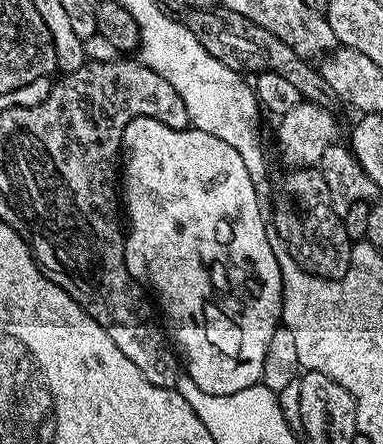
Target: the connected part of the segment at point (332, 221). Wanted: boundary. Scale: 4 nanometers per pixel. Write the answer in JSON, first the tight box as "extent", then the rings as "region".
{"extent":[273,166,353,281],"region":[[[315,166],[302,167],[300,176],[295,176],[295,180],[281,182],[287,186],[287,190],[277,190],[273,232],[276,237],[279,235],[283,239],[294,267],[304,269],[306,275],[320,281],[339,281],[349,268],[353,240],[347,237],[344,221],[333,210],[322,182],[323,175]]]}

